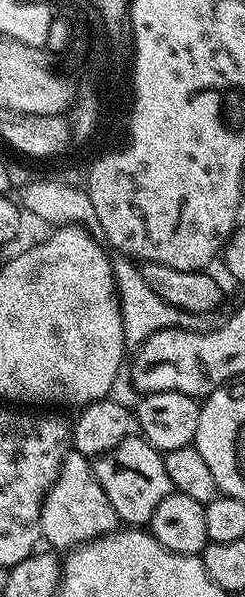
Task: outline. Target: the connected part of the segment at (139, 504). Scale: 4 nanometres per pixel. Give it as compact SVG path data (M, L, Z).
M130 434L123 442L119 442L119 446L115 446L115 450L96 457L92 466L99 486L103 486L103 494L107 494L107 502L115 506L117 519L125 526L148 525L159 502L163 502L163 498L174 491L171 478L167 478L164 455L137 434Z

